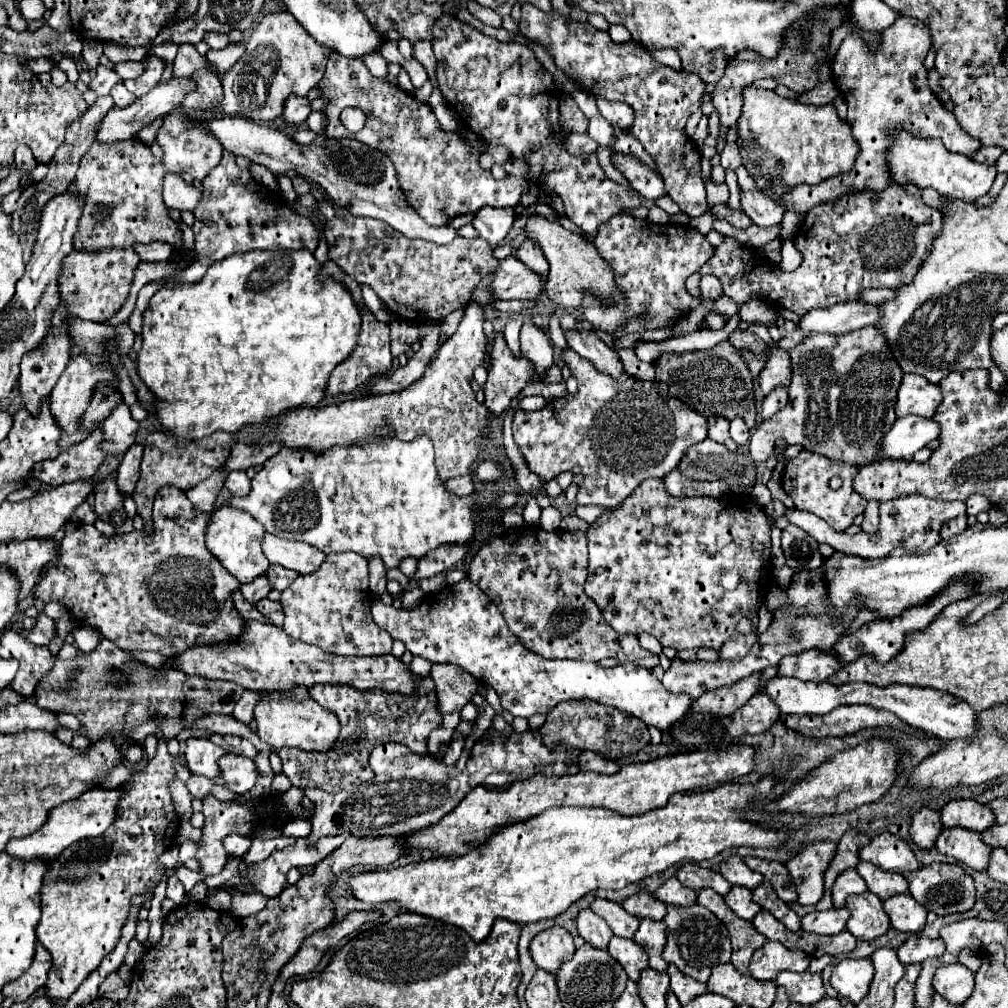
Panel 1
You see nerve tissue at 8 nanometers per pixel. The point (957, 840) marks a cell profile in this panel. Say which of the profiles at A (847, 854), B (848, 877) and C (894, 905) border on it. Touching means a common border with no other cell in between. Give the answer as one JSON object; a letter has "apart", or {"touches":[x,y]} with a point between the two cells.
{"A":"apart","B":"apart","C":"apart"}

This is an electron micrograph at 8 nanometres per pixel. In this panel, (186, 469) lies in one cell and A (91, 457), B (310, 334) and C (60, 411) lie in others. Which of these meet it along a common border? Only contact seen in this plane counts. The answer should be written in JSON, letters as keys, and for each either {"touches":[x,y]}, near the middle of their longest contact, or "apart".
{"A":"apart","B":{"touches":[203,437]},"C":"apart"}

